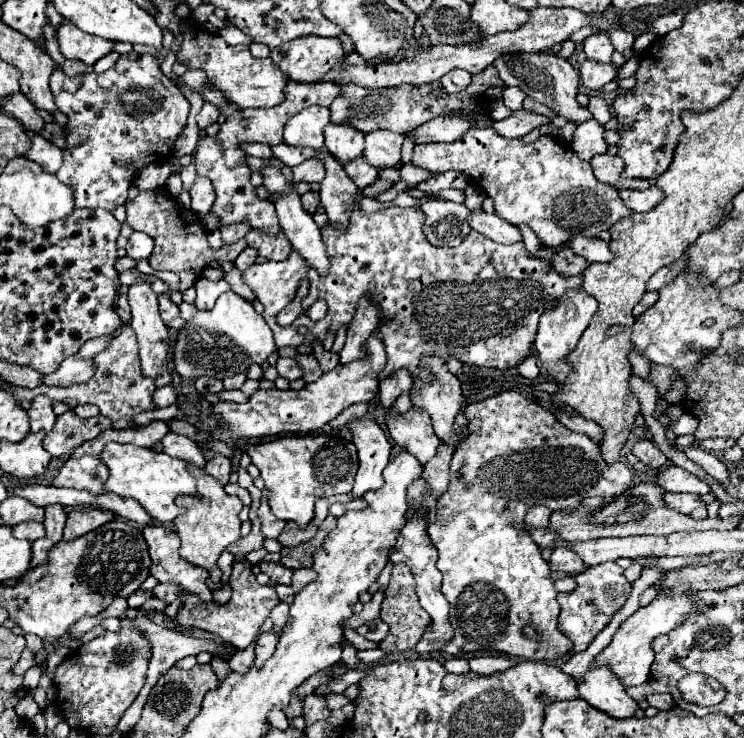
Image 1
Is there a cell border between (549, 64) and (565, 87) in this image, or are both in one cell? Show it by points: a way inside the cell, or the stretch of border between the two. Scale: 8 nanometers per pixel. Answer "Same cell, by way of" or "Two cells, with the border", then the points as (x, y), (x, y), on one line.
Same cell, by way of (558, 75)

